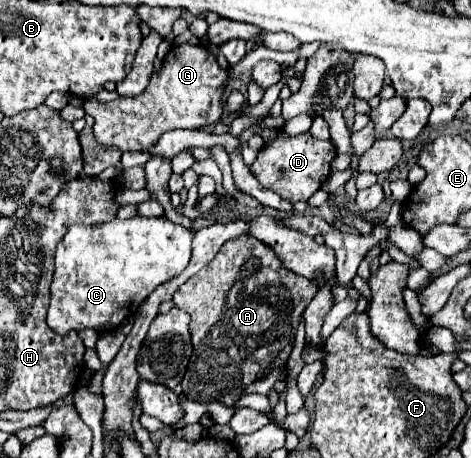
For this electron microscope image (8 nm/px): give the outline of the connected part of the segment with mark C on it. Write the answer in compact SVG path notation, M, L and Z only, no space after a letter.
M134 216L98 226L72 222L56 248L56 268L50 286L46 324L60 336L70 330L94 328L98 334L116 330L124 318L160 284L176 278L190 262L192 232L168 218Z

